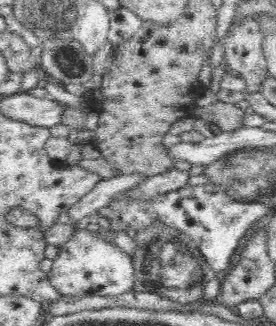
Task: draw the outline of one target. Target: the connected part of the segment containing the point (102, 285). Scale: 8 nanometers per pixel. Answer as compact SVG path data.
M89 227L75 231L68 242L59 247L58 256L53 260L48 273L51 284L67 296L84 296L98 294L100 296L118 296L134 290L134 267L129 253L121 250Z

